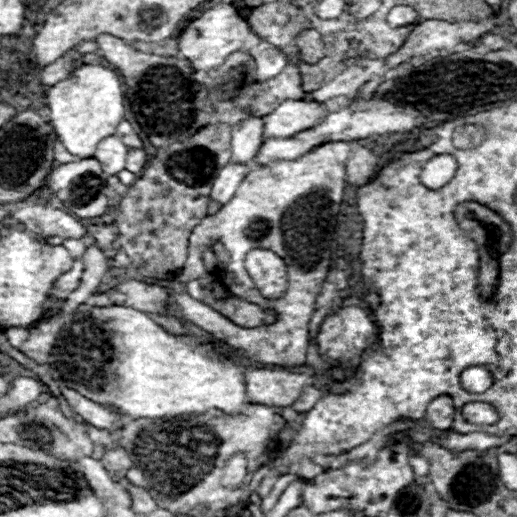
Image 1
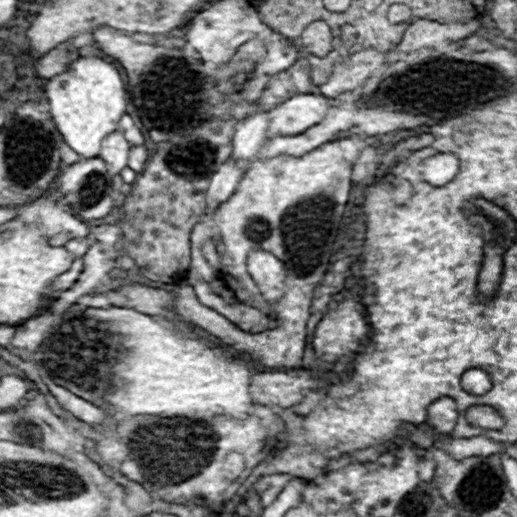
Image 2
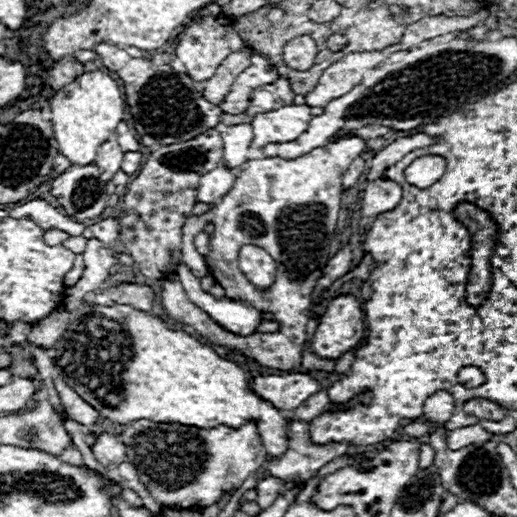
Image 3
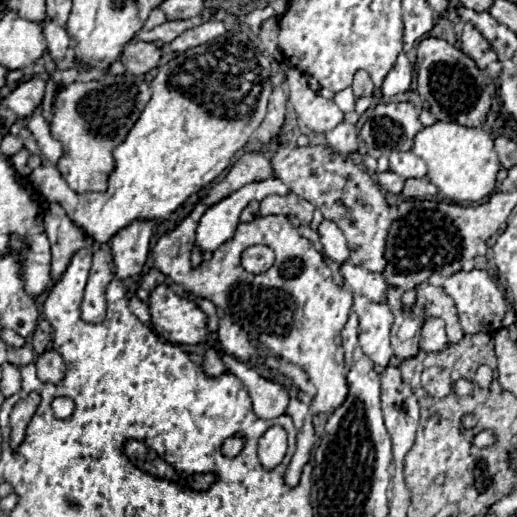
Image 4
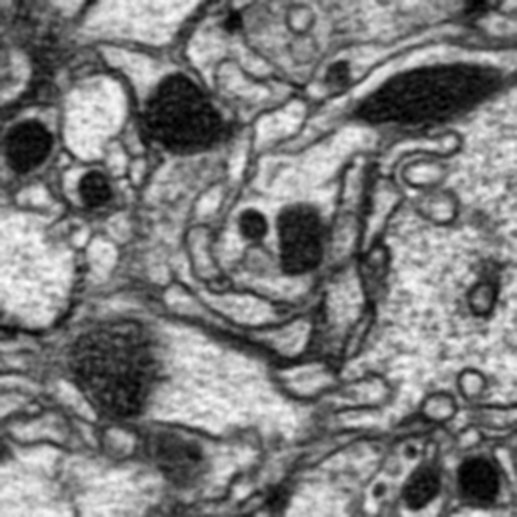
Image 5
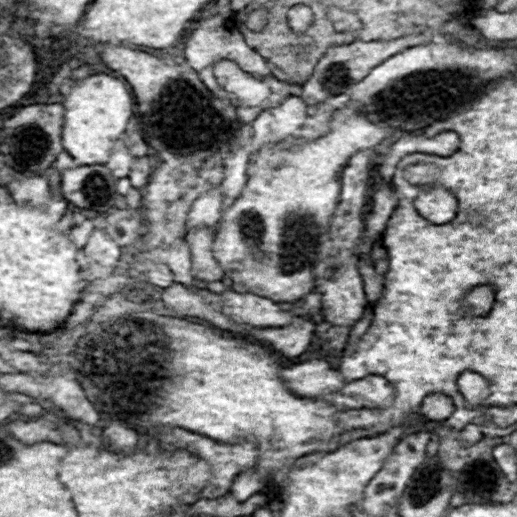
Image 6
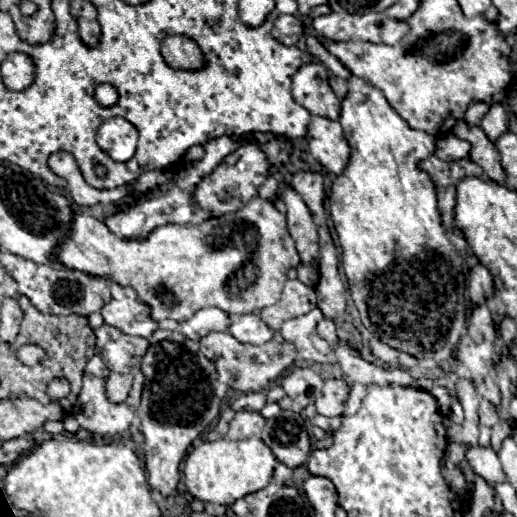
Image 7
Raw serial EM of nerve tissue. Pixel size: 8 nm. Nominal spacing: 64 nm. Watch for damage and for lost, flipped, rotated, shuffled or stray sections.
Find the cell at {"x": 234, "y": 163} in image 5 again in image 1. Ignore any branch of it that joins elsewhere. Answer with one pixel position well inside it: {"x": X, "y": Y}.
{"x": 250, "y": 135}

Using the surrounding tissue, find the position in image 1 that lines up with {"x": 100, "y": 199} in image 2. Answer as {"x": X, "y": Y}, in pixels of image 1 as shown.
{"x": 96, "y": 198}

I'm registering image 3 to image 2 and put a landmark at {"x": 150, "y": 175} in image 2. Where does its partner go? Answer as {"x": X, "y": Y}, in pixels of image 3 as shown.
{"x": 144, "y": 175}

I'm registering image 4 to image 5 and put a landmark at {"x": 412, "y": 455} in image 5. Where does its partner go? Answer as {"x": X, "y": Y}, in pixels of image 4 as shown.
{"x": 18, "y": 324}

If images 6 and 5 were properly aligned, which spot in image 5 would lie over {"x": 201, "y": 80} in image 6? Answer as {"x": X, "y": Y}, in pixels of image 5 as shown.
{"x": 201, "y": 80}

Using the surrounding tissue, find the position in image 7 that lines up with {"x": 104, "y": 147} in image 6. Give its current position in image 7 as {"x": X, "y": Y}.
{"x": 247, "y": 449}

